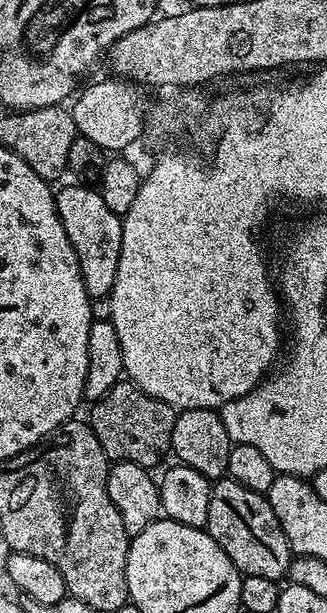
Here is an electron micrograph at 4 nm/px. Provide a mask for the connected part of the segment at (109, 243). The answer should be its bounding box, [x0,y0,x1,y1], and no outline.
[55,186,122,301]

